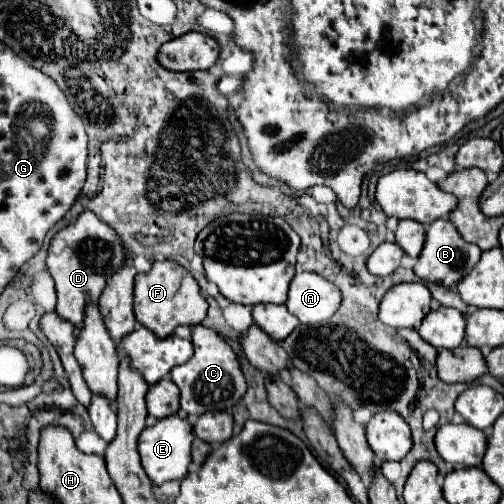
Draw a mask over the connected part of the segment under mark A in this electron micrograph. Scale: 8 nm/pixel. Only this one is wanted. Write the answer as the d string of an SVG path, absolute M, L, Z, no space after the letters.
M299 272L289 284L285 306L299 318L301 324L327 322L341 304L341 292L315 272Z

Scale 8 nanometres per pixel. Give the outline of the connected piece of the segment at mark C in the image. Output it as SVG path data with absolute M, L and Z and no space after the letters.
M203 324L191 326L191 342L195 348L193 358L171 370L171 380L181 390L181 408L191 416L201 416L207 410L231 410L247 390L235 352L221 334Z

